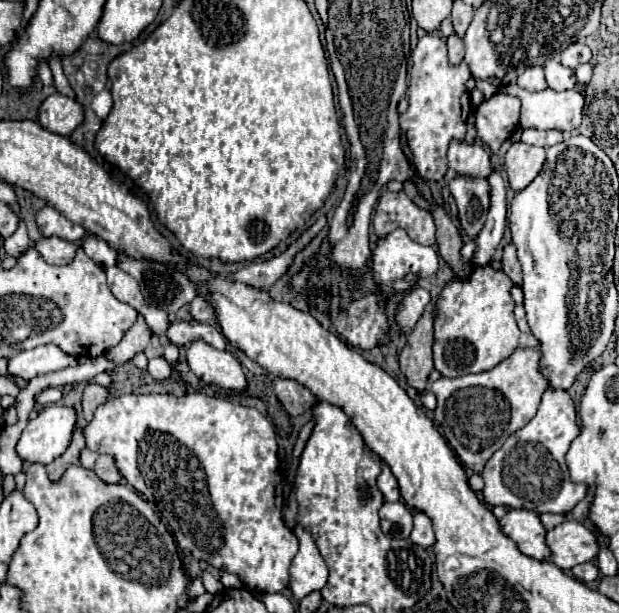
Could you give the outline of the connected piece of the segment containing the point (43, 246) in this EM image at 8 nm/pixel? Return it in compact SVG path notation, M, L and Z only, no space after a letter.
M50 236L50 238L42 238L38 242L32 242L32 248L36 248L48 264L68 264L74 258L76 244Z

